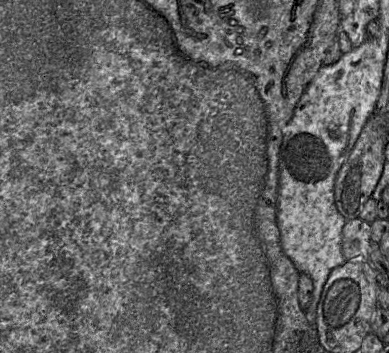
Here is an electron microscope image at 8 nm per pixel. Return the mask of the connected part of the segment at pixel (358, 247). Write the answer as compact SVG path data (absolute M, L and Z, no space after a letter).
M360 217L347 220L342 229L342 253L347 261L369 260L371 223Z

